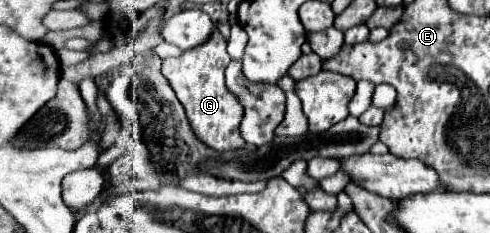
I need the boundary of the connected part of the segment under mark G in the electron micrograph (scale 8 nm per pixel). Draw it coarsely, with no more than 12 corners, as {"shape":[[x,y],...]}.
{"shape":[[217,29],[163,61],[193,133],[241,149],[243,109],[225,87],[231,57]]}

